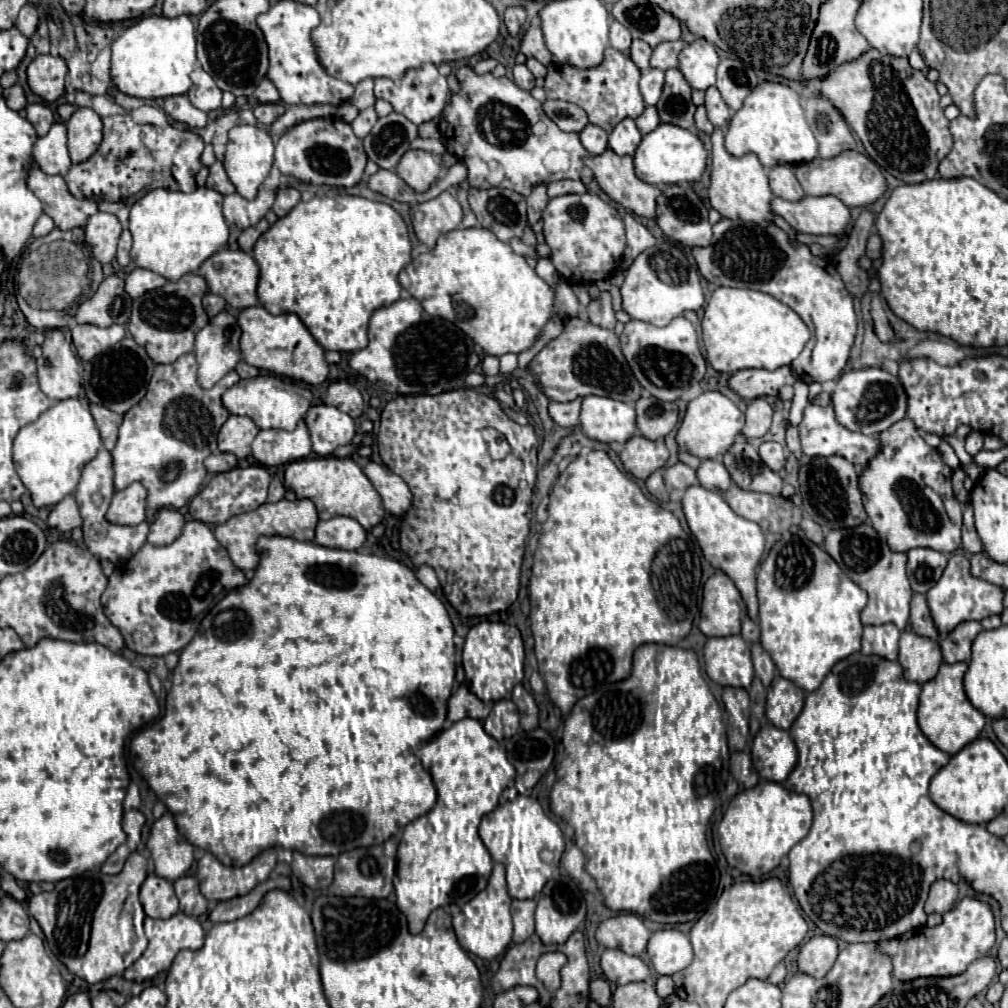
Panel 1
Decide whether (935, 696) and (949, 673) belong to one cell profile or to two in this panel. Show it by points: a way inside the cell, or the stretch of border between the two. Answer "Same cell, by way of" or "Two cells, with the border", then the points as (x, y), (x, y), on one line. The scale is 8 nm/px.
Same cell, by way of (938, 689)

